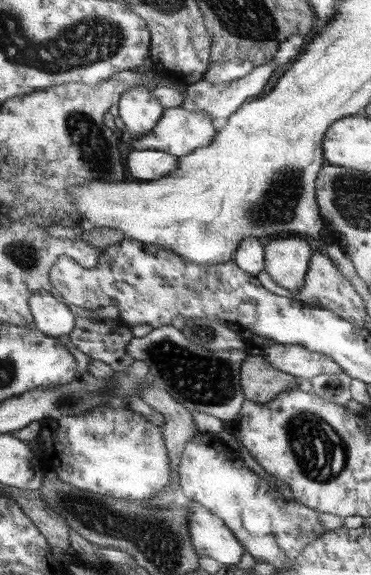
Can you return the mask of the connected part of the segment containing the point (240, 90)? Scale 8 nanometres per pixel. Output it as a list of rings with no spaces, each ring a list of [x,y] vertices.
[[[272,60],[269,63],[255,67],[254,70],[243,79],[228,81],[222,84],[216,84],[215,82],[209,82],[207,79],[198,81],[196,84],[191,84],[186,87],[188,90],[187,97],[182,103],[182,106],[189,111],[199,113],[203,111],[212,115],[213,119],[230,119],[230,117],[238,110],[242,108],[242,105],[248,101],[253,101],[255,98],[263,95],[267,83],[269,83],[269,77],[273,75],[273,71],[277,69],[276,63]]]

